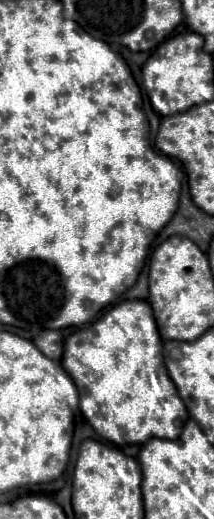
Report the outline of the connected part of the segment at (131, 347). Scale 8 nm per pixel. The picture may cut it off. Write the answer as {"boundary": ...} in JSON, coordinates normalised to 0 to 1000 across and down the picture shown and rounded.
{"boundary":[[[575,578],[556,586],[537,586],[519,597],[500,597],[463,617],[444,617],[435,624],[407,624],[350,636],[313,655],[304,655],[304,678],[294,678],[294,694],[285,694],[294,709],[332,721],[332,728],[360,740],[369,751],[369,786],[397,798],[397,805],[416,809],[416,817],[453,829],[453,836],[547,859],[584,859],[584,855],[678,855],[696,844],[780,844],[780,848],[818,848],[836,844],[864,813],[883,809],[874,786],[846,771],[846,763],[827,759],[827,748],[808,744],[808,732],[790,728],[780,713],[771,713],[771,697],[762,697],[762,682],[752,682],[752,647],[734,644],[734,624],[715,613],[715,597],[696,590],[696,582],[678,578]]]}

